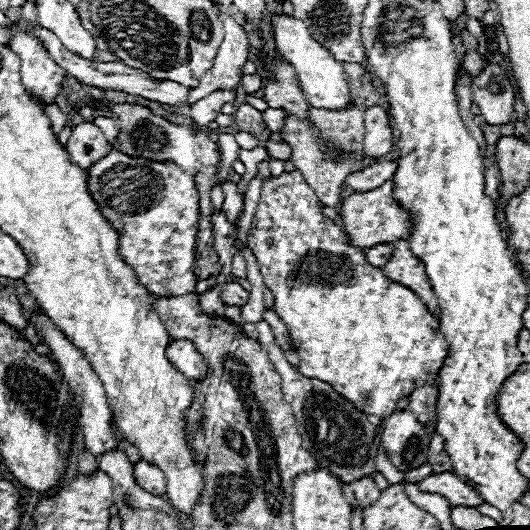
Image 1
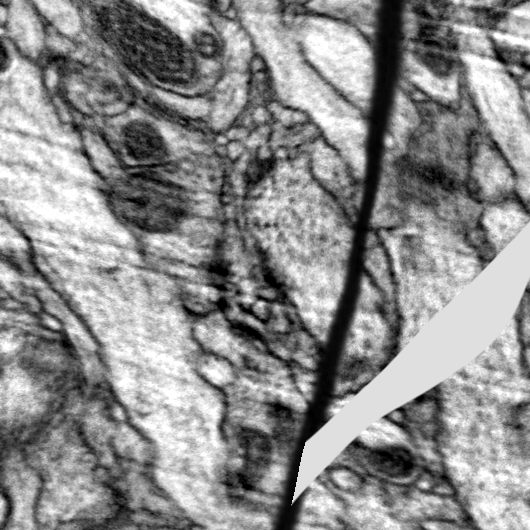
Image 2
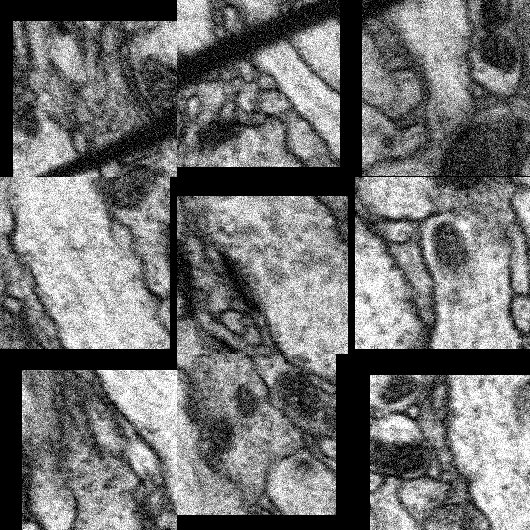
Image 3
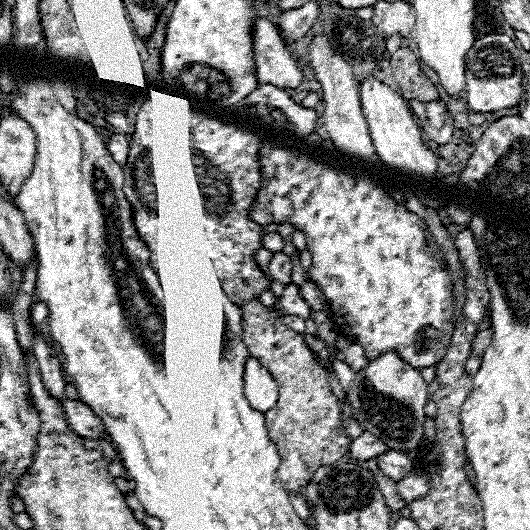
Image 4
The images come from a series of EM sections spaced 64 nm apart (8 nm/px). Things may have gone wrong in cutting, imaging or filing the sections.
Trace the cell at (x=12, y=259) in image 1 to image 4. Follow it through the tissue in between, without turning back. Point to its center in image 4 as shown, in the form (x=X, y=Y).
(x=13, y=153)

